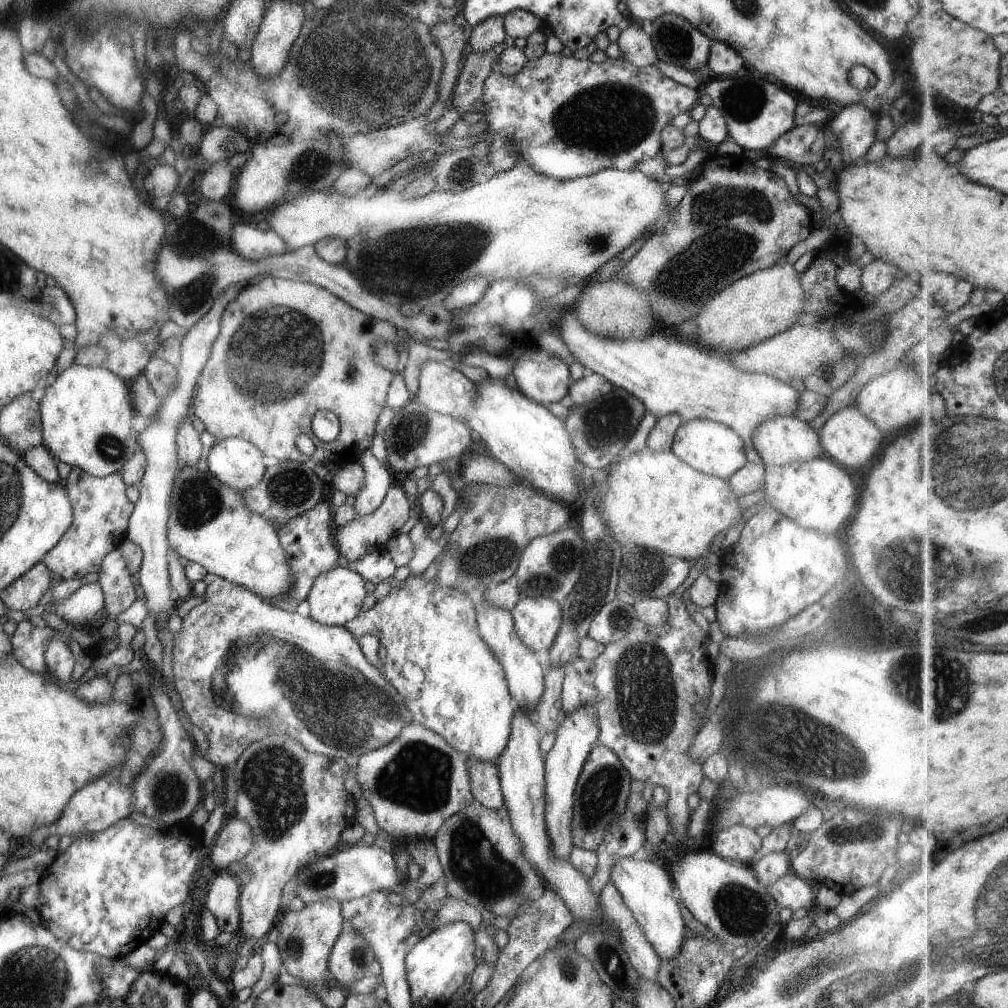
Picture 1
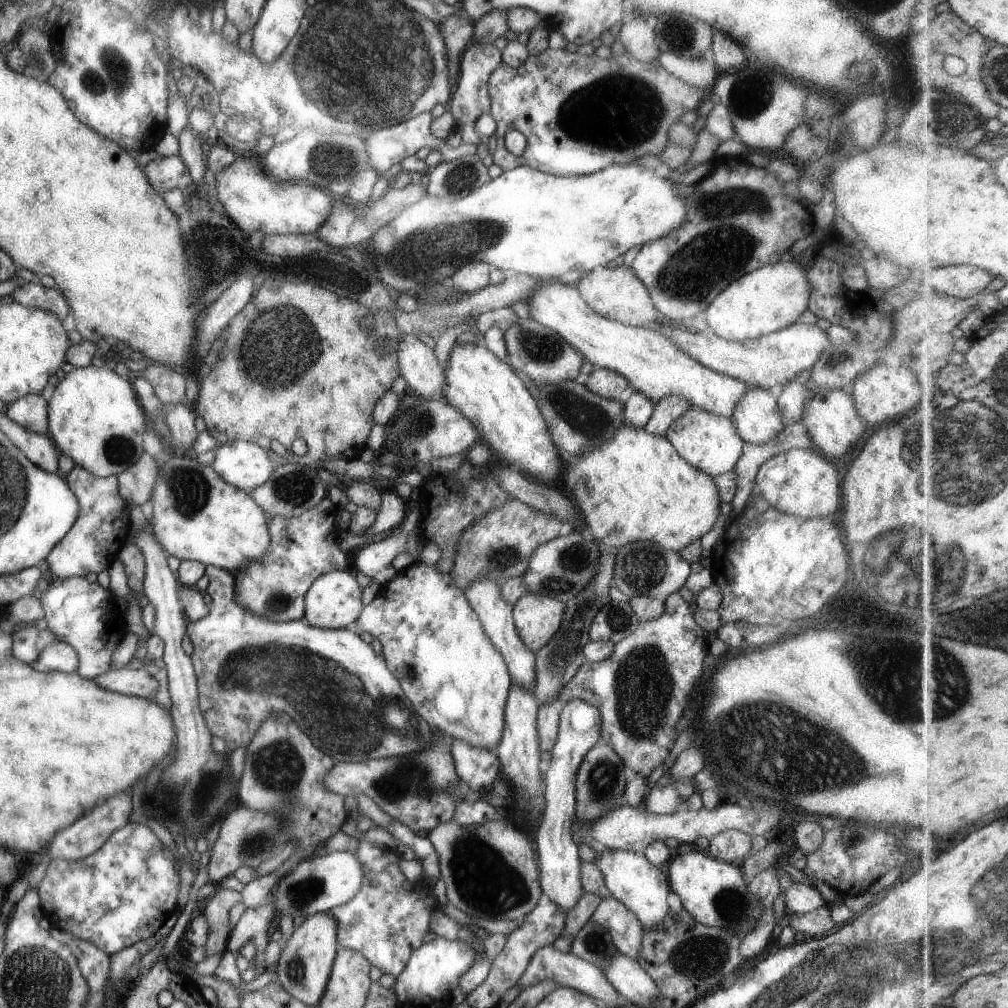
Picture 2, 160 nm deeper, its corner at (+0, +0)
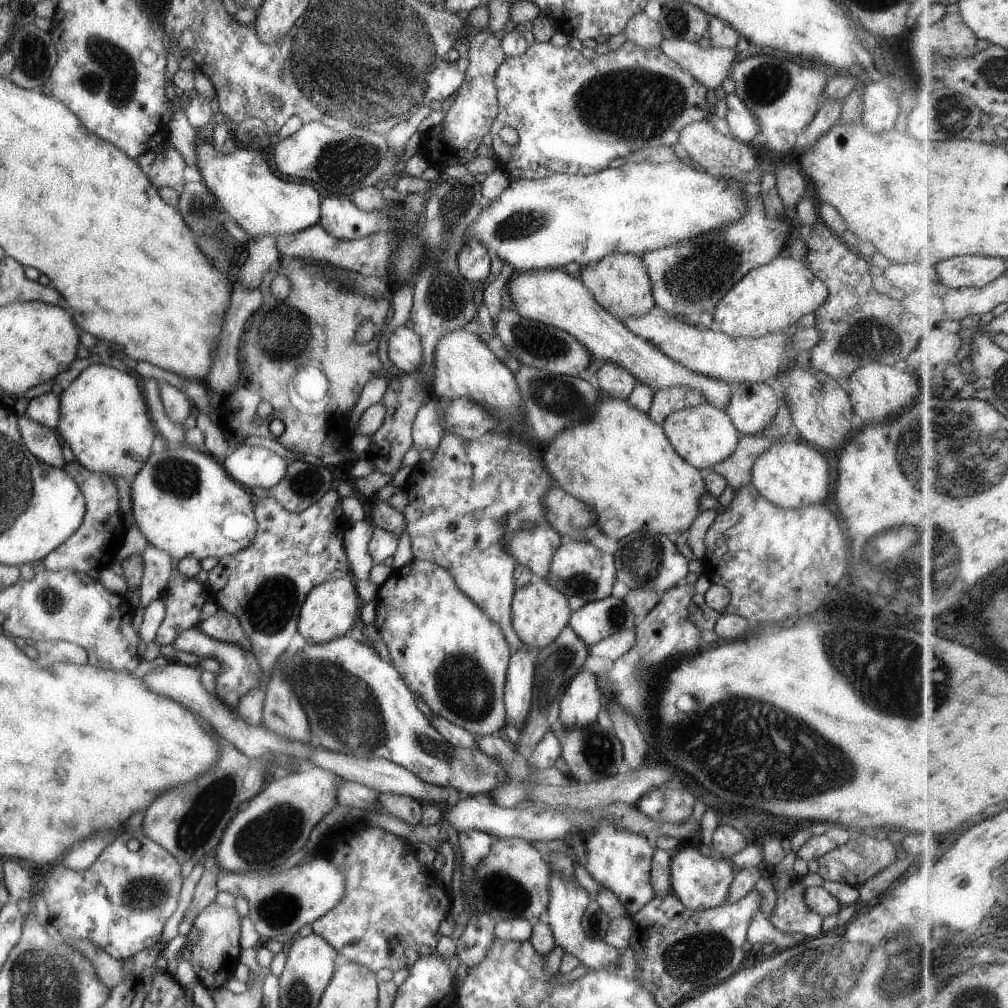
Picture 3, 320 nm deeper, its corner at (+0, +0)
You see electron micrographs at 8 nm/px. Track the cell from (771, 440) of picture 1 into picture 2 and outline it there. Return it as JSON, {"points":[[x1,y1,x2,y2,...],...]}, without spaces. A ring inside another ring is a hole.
{"points":[[756,386,736,403,731,418,743,441,757,445,774,440,785,427,777,398]]}

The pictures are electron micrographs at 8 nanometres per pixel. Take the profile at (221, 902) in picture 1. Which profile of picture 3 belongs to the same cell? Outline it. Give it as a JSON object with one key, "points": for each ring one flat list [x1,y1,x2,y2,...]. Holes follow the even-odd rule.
{"points":[[218,900,210,902,195,919,194,925,200,932,200,940,192,946,186,946,192,952,190,964,202,985,211,993,222,987,228,978,233,977,239,955,241,935,241,917,235,907,224,905]]}

